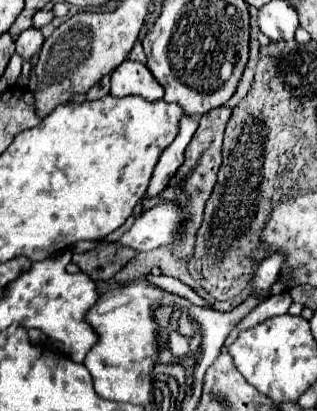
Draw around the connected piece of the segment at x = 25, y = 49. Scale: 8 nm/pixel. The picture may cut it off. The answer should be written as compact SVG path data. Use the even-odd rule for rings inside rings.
M28 28L24 30L18 40L16 40L16 52L24 58L24 60L30 60L36 52L40 52L42 48L42 42L44 42L44 36L38 28Z

